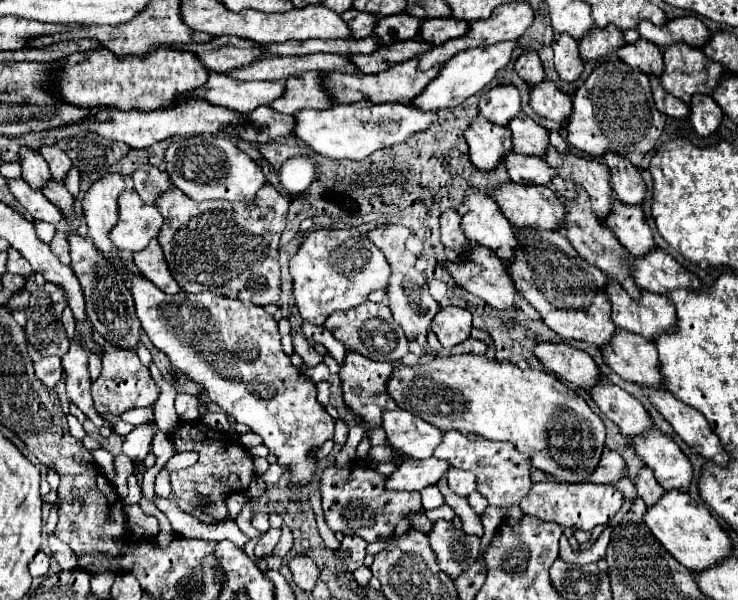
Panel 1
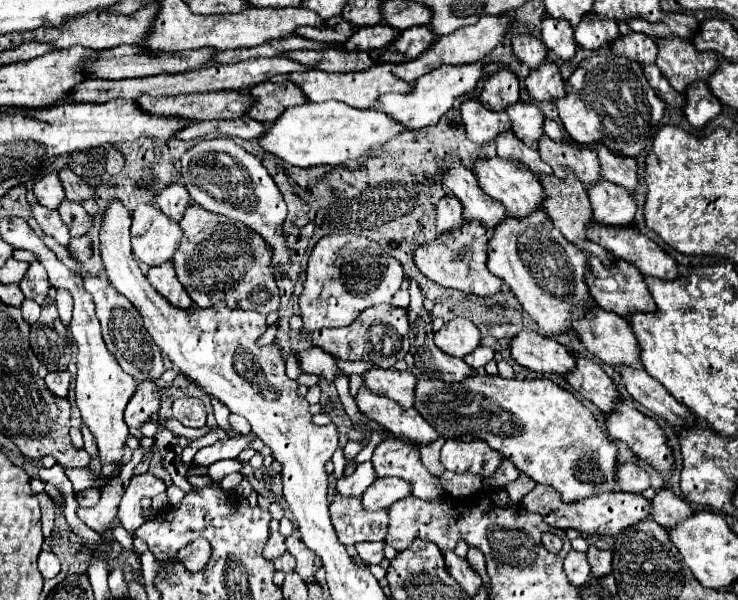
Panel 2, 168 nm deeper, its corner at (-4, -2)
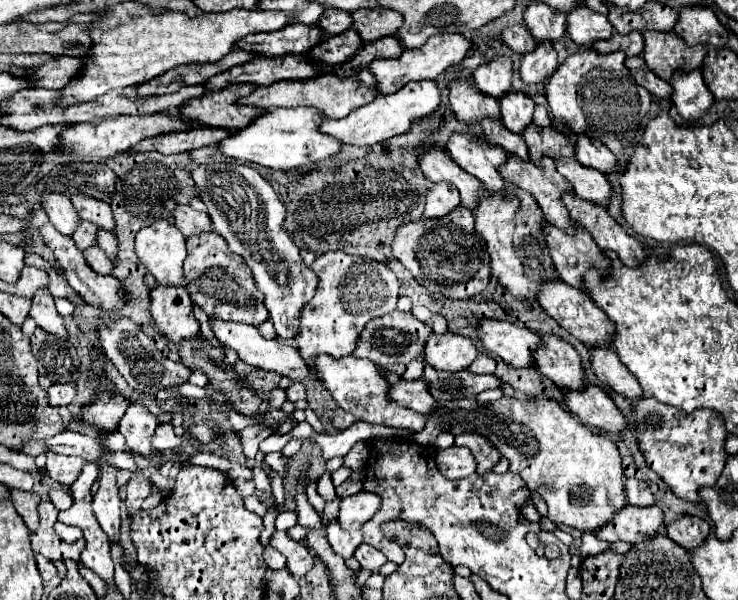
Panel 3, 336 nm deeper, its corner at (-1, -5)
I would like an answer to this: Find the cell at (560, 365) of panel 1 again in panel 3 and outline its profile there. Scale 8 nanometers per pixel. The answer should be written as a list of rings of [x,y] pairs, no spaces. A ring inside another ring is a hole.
[[[482,318],[476,326],[476,334],[478,334],[484,350],[494,352],[506,364],[510,364],[514,368],[534,366],[532,352],[540,342],[536,332],[520,328],[512,322]]]

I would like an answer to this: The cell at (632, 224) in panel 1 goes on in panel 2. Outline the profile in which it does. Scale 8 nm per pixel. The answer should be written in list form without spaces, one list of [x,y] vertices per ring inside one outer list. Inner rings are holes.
[[[601,179],[601,183],[587,187],[587,193],[595,221],[613,227],[633,227],[637,205],[629,191]]]

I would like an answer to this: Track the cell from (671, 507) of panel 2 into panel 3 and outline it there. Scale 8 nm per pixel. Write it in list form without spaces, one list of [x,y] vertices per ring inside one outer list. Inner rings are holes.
[[[682,516],[680,520],[666,526],[666,534],[682,548],[692,550],[692,548],[698,548],[712,534],[712,528],[708,522],[696,516]]]

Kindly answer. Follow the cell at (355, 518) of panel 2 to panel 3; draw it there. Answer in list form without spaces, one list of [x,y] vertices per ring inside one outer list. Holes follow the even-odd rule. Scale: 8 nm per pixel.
[[[338,520],[326,526],[326,538],[328,538],[330,548],[334,548],[334,552],[344,558],[354,556],[354,550],[362,544],[362,532],[344,532]]]

